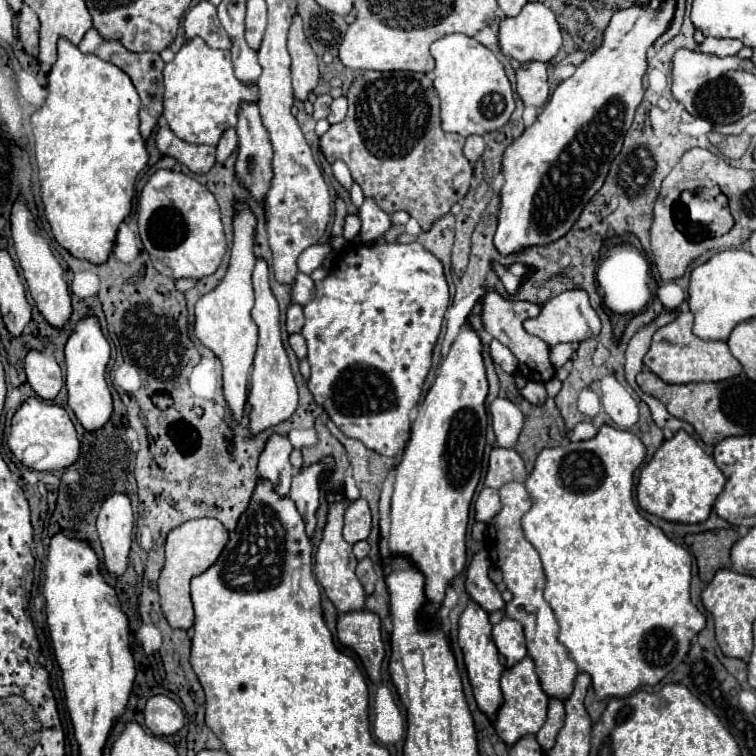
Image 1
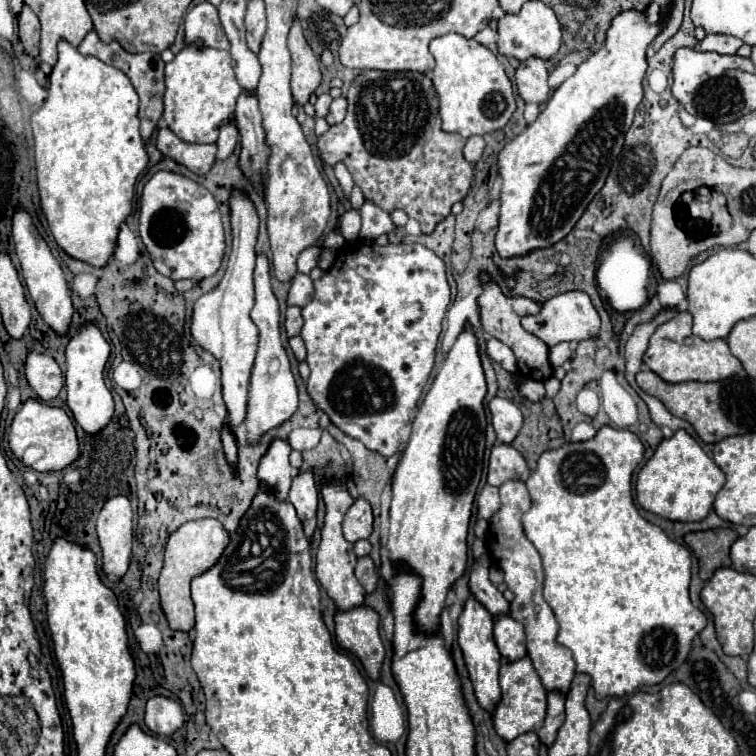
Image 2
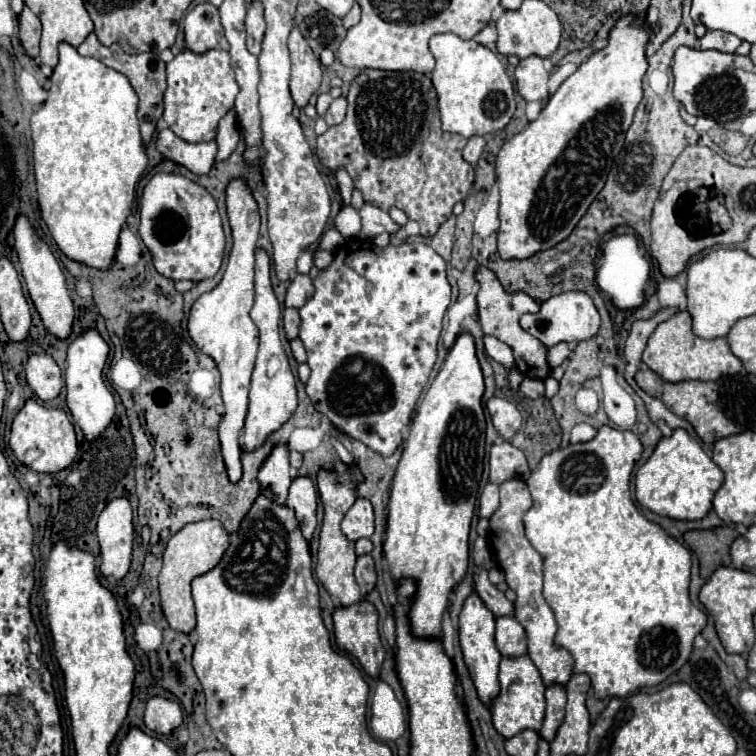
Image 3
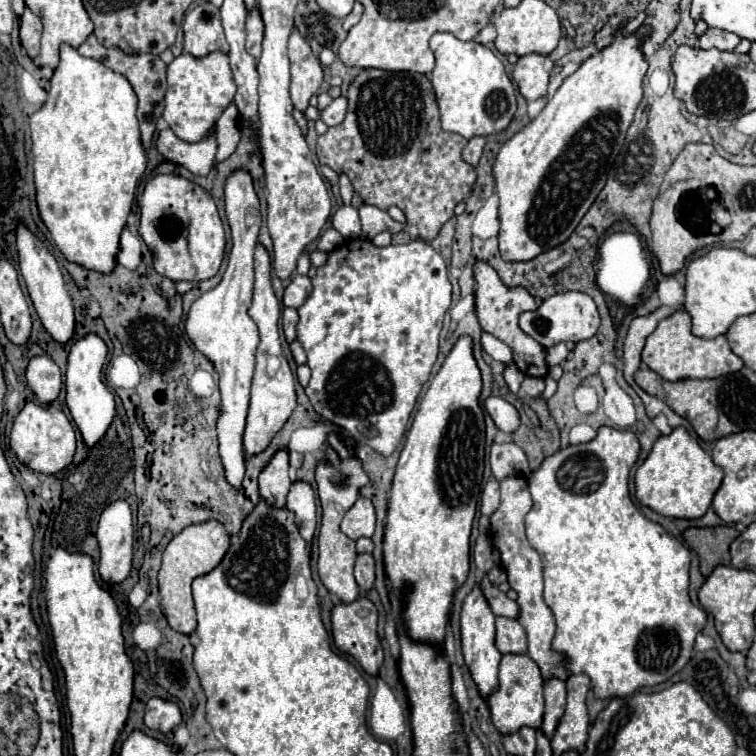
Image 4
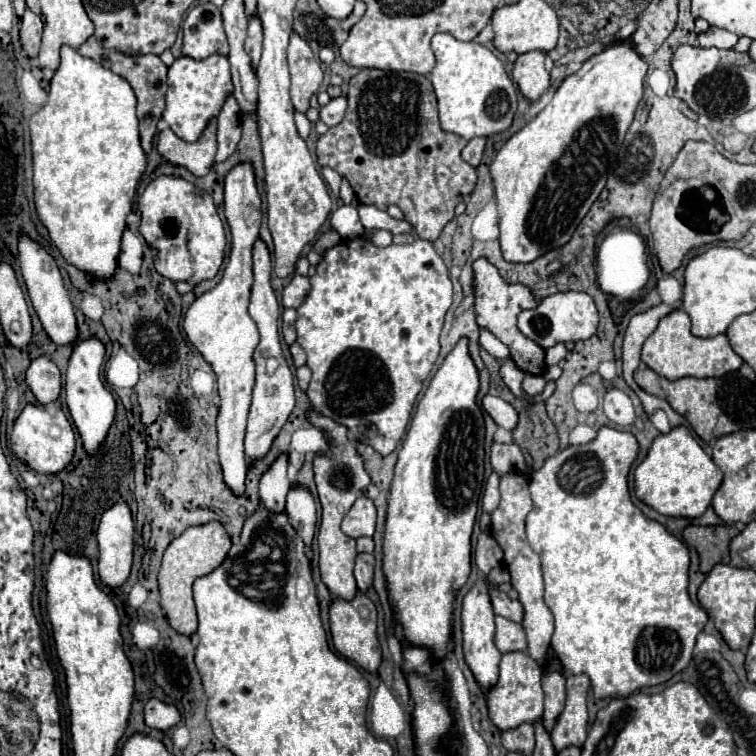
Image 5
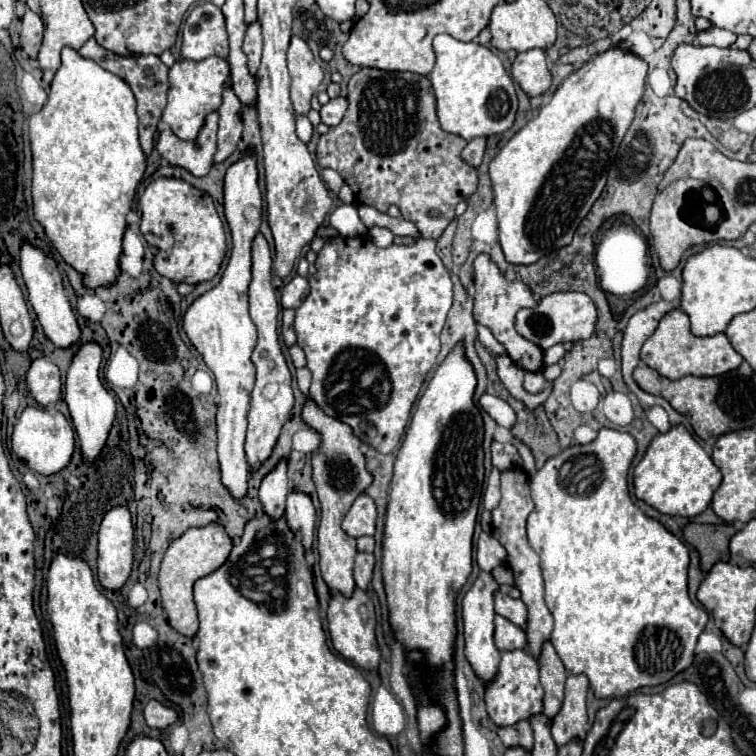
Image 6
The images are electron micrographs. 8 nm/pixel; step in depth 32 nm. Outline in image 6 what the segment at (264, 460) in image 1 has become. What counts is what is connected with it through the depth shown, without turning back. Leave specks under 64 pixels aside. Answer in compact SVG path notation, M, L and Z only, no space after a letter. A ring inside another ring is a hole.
M280 460L272 472L262 478L260 484L260 502L268 516L284 516L286 496L288 496L288 476L286 476L286 460Z

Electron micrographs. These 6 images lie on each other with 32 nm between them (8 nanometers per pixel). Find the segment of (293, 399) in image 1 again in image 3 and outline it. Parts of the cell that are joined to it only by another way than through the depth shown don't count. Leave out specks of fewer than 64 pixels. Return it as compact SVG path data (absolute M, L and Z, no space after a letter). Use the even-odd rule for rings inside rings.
M264 250L256 252L256 300L250 310L250 318L260 330L260 346L256 356L256 366L252 372L252 384L250 384L250 404L248 404L248 416L244 422L246 434L244 434L244 448L252 450L258 448L270 432L278 430L296 410L298 398L296 398L296 384L294 376L288 364L288 358L284 354L282 342L280 342L279 323L281 321L281 307L270 284L270 258Z

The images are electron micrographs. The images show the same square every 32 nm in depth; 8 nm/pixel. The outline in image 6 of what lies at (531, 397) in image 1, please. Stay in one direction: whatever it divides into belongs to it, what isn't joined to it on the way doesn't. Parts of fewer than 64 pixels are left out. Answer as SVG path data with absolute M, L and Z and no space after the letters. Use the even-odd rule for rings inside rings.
M526 372L524 376L524 390L530 394L538 394L546 388L546 378L540 372Z

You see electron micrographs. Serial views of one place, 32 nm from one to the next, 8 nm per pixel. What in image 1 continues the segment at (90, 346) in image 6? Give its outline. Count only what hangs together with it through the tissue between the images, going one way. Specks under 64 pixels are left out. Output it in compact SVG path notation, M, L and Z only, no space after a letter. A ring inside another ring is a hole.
M84 316L74 326L74 332L68 336L64 346L66 354L66 388L68 388L68 406L74 410L76 418L86 430L102 428L112 414L112 394L106 384L106 366L110 362L110 344L106 342L100 322L96 316Z

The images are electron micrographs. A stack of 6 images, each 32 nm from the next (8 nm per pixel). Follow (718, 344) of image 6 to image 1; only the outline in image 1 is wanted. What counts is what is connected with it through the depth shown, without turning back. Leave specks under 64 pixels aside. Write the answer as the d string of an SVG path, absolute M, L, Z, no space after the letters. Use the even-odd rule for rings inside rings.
M680 312L672 324L660 328L648 354L644 356L646 368L658 374L668 384L690 384L690 382L720 382L734 378L742 372L740 362L730 354L726 342L706 342L692 334L692 312Z

